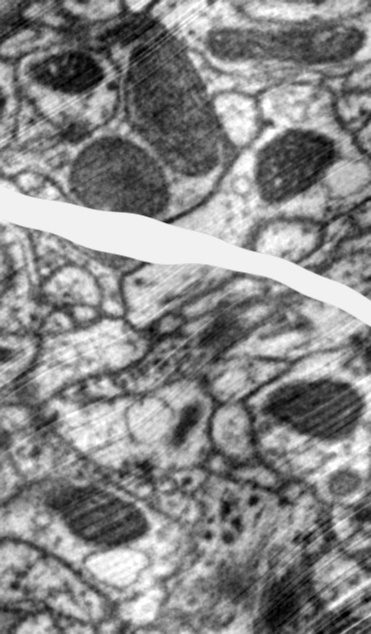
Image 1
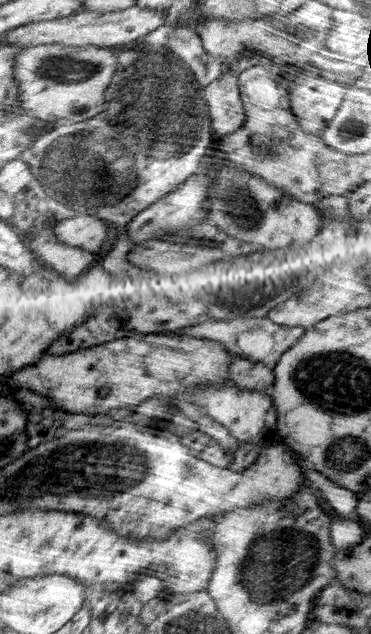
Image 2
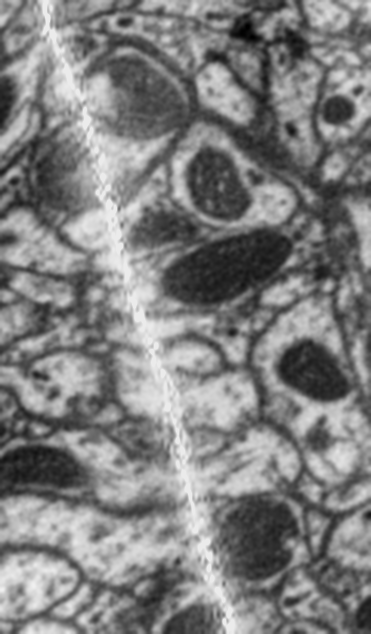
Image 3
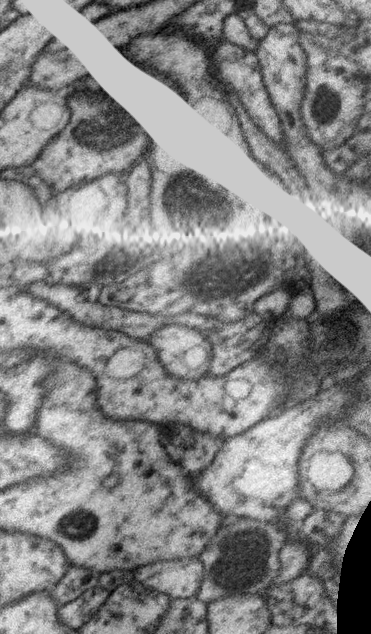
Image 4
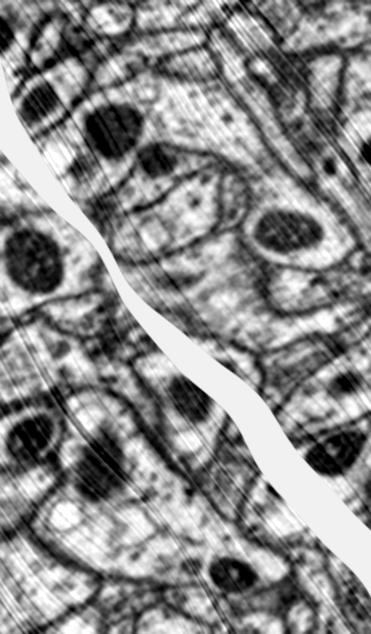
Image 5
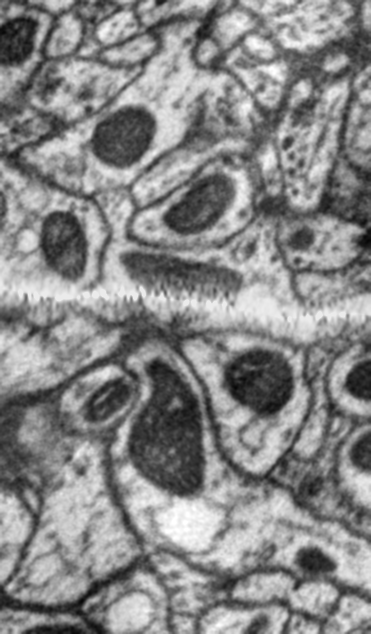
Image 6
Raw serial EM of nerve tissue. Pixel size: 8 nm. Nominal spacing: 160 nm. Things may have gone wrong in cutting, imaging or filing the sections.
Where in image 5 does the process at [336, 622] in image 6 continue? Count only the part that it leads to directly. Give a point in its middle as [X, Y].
[300, 618]

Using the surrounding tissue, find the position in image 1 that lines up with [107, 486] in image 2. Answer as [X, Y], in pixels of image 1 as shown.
[99, 534]

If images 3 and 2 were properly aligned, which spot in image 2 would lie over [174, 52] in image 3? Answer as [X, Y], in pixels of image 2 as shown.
[190, 68]

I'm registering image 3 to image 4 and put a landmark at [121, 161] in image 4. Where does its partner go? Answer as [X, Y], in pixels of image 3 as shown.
[144, 146]

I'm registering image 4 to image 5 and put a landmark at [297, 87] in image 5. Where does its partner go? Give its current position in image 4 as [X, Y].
[252, 39]

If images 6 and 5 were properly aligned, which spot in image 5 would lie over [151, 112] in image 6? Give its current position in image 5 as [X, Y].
[144, 110]

